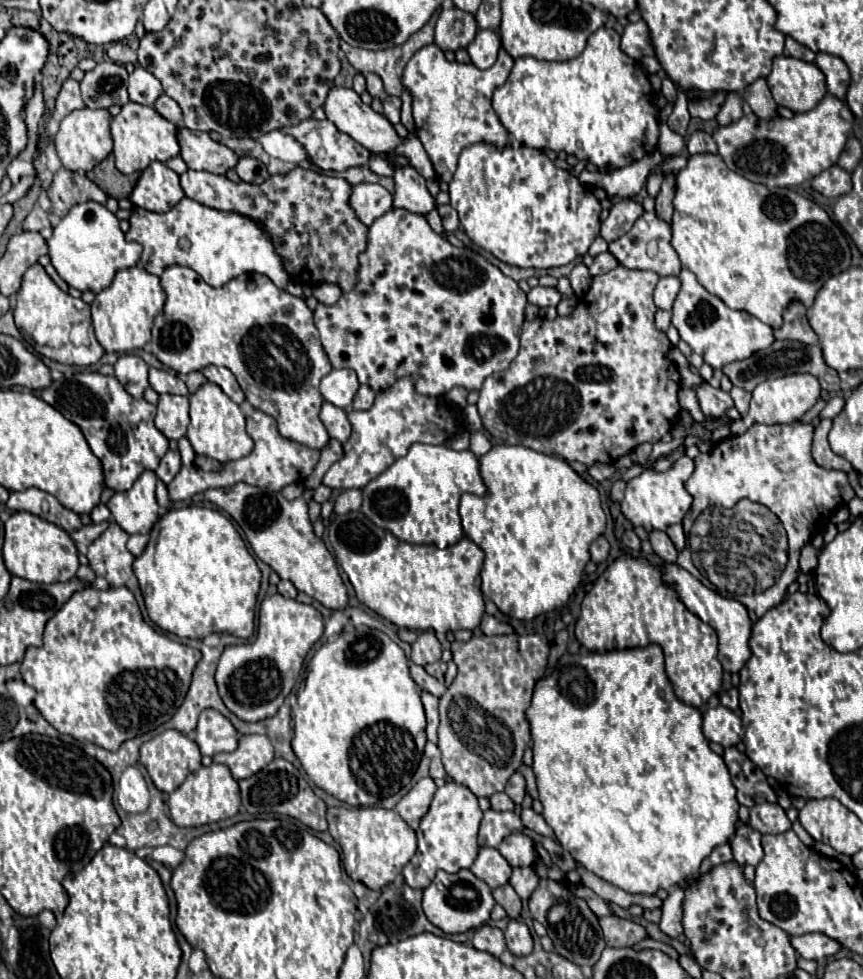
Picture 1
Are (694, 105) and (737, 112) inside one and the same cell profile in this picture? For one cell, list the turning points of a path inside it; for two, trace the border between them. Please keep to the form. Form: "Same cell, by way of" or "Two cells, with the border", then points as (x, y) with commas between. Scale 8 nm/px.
Two cells, with the border (716, 119), (716, 115), (719, 113), (721, 106), (725, 103), (726, 93)

